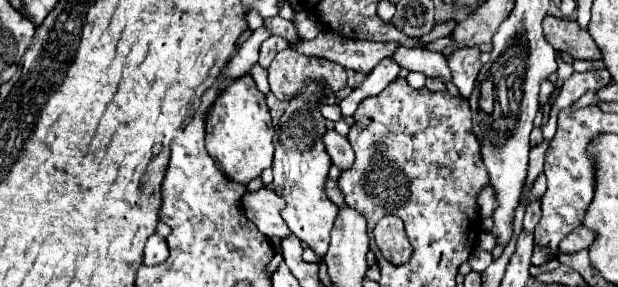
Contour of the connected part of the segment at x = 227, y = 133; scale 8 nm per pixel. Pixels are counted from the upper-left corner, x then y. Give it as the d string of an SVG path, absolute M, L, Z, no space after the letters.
M250 73L234 79L214 101L206 117L206 149L214 157L218 169L236 183L248 185L252 179L272 165L274 127L266 105L266 95L258 91Z

